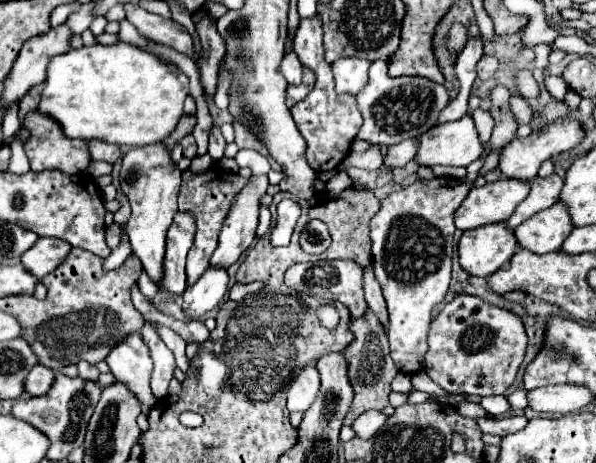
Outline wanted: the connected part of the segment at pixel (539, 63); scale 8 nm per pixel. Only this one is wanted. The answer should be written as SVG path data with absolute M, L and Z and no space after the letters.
M541 43L535 46L534 52L535 52L535 62L537 68L540 67L545 68L549 64L548 56L551 52L550 45L551 44Z

